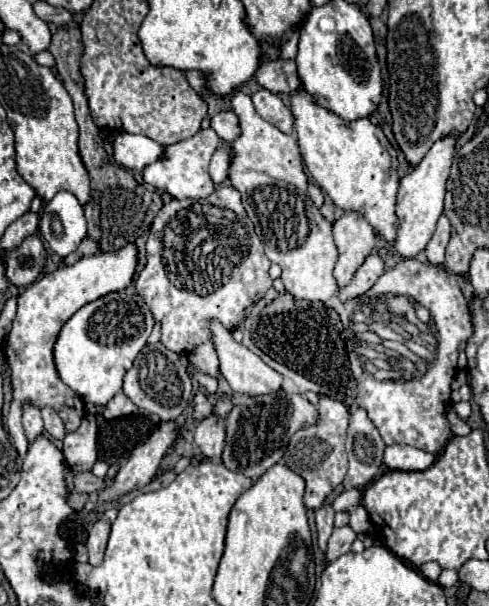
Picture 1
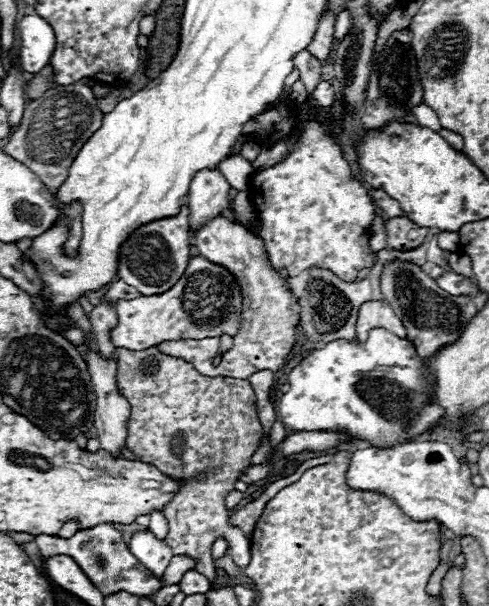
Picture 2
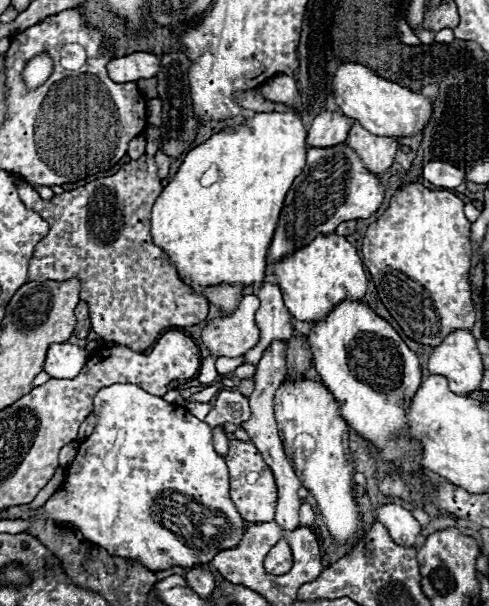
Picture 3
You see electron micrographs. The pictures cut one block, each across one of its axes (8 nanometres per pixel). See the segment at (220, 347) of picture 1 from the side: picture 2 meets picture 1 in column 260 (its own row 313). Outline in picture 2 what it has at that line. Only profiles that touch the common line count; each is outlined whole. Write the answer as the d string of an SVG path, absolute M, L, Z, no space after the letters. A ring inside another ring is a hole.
M378 300L366 302L360 308L358 322L356 322L356 336L358 336L358 340L366 342L370 330L374 330L374 328L384 328L384 330L390 330L392 334L396 334L398 338L406 338L404 324L394 314L394 310L382 300L380 302Z

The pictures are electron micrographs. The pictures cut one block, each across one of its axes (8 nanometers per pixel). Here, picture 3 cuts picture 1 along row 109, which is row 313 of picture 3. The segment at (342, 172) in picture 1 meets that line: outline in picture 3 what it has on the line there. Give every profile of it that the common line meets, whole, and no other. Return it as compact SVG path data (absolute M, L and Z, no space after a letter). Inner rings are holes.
M336 234L316 236L310 244L274 262L276 284L284 294L284 304L296 320L322 320L338 302L360 300L366 294L366 274L356 248Z

